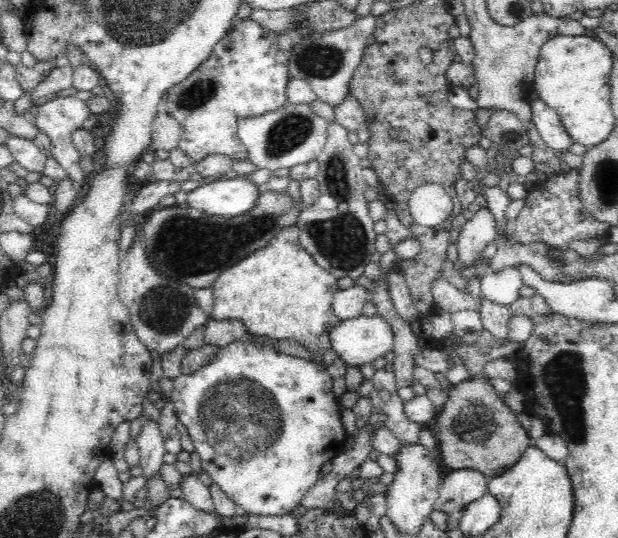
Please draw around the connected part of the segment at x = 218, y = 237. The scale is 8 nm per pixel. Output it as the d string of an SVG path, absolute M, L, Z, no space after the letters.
M266 191L260 194L248 212L234 218L195 212L180 204L161 206L143 222L142 237L148 259L158 273L182 281L196 290L210 288L221 272L254 250L265 247L284 228L296 225L303 207L302 200L294 202L288 191Z

